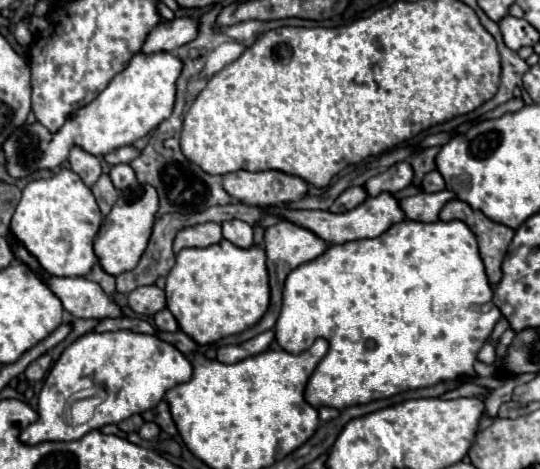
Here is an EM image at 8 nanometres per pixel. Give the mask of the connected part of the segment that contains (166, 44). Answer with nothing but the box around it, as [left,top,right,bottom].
[142,17,198,53]

